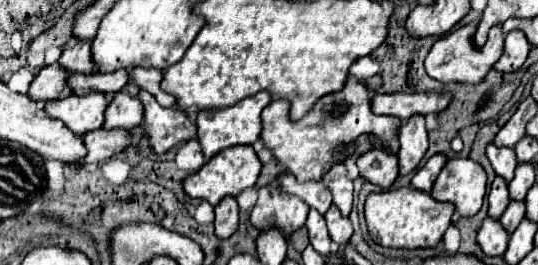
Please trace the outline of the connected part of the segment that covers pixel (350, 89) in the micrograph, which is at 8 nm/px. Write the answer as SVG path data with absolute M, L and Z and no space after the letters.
M349 76L343 90L325 94L315 102L315 106L297 122L289 120L289 106L285 100L271 100L269 106L265 106L261 114L263 122L263 132L261 132L261 142L267 150L275 154L279 164L291 172L297 182L303 180L319 180L321 174L333 164L333 162L343 162L345 156L333 156L333 148L343 148L351 144L359 134L371 132L377 134L379 142L377 146L387 146L393 152L399 146L397 132L401 122L391 116L377 116L371 112L371 98L367 86L363 86L357 78Z

